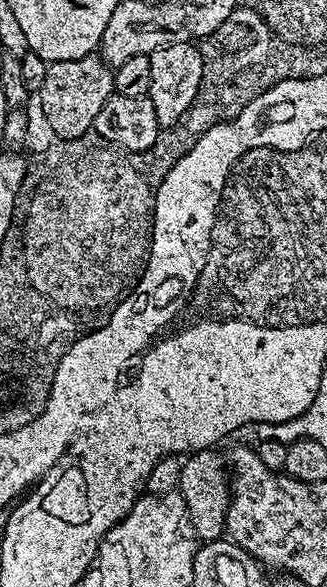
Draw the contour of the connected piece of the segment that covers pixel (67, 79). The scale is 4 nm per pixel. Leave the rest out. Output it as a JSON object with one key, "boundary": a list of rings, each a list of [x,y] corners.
{"boundary":[[[90,55],[74,61],[51,61],[46,64],[41,97],[41,113],[49,124],[49,129],[62,142],[84,138],[95,123],[95,115],[103,108],[103,103],[115,92],[113,88],[114,70],[101,60]]]}

